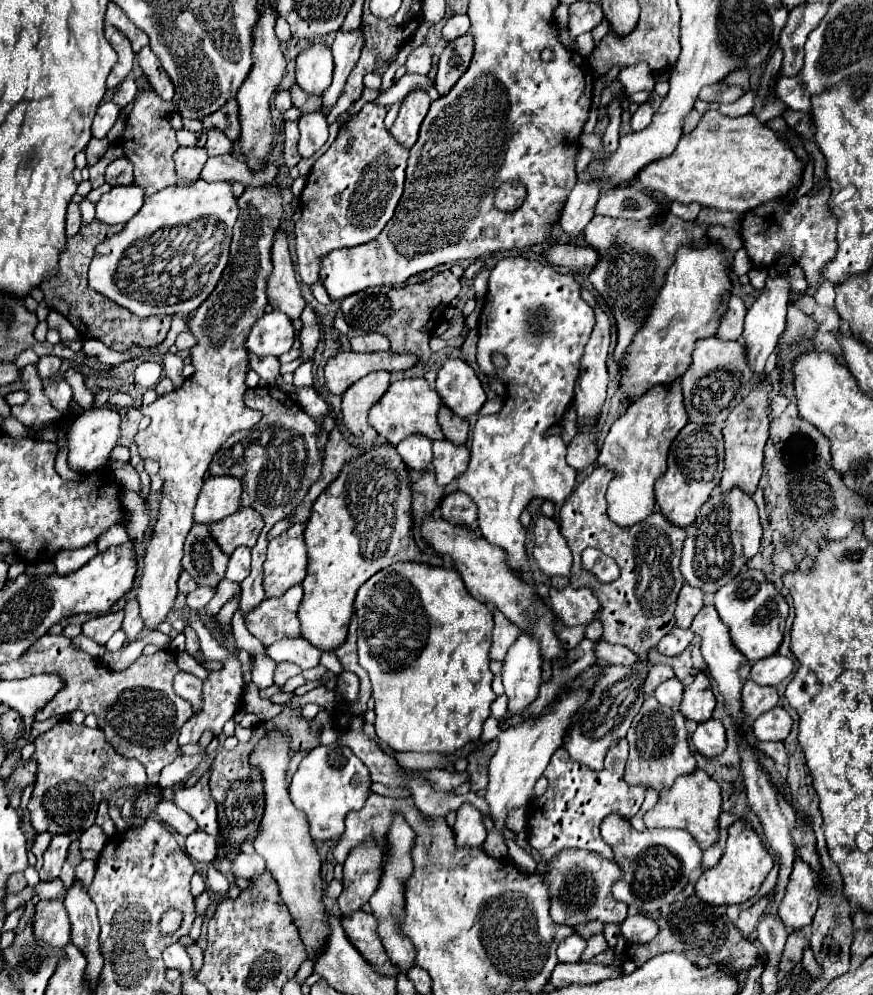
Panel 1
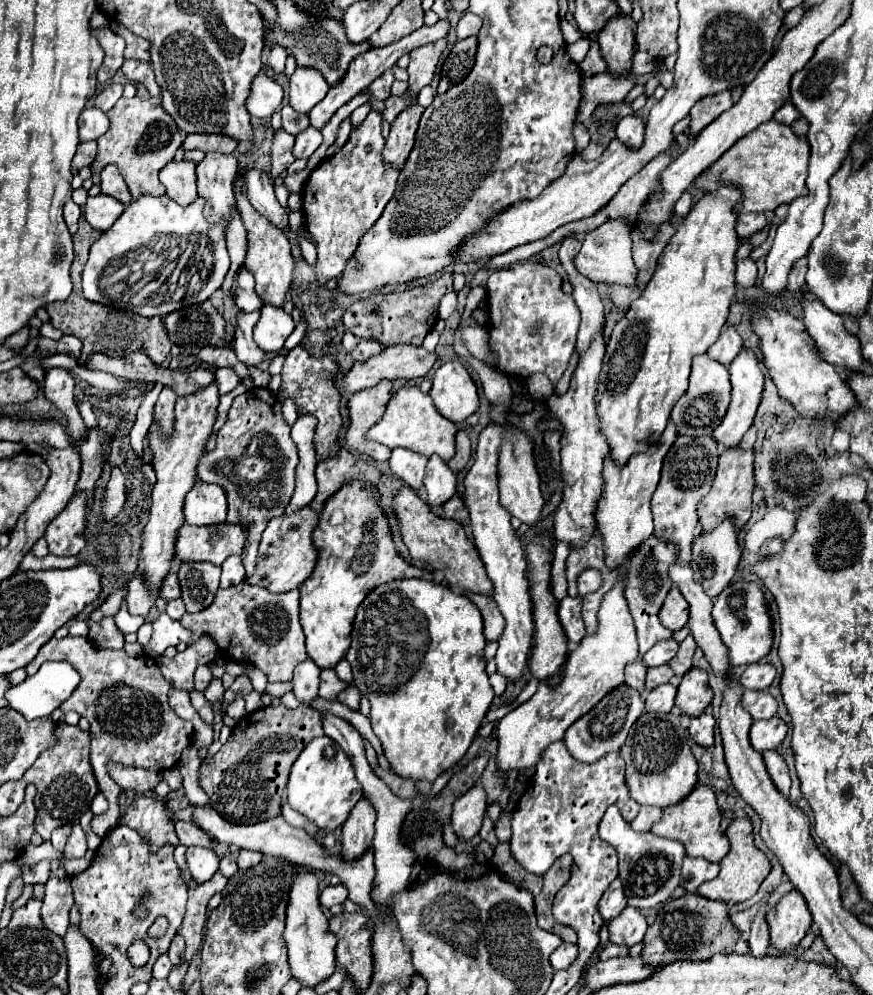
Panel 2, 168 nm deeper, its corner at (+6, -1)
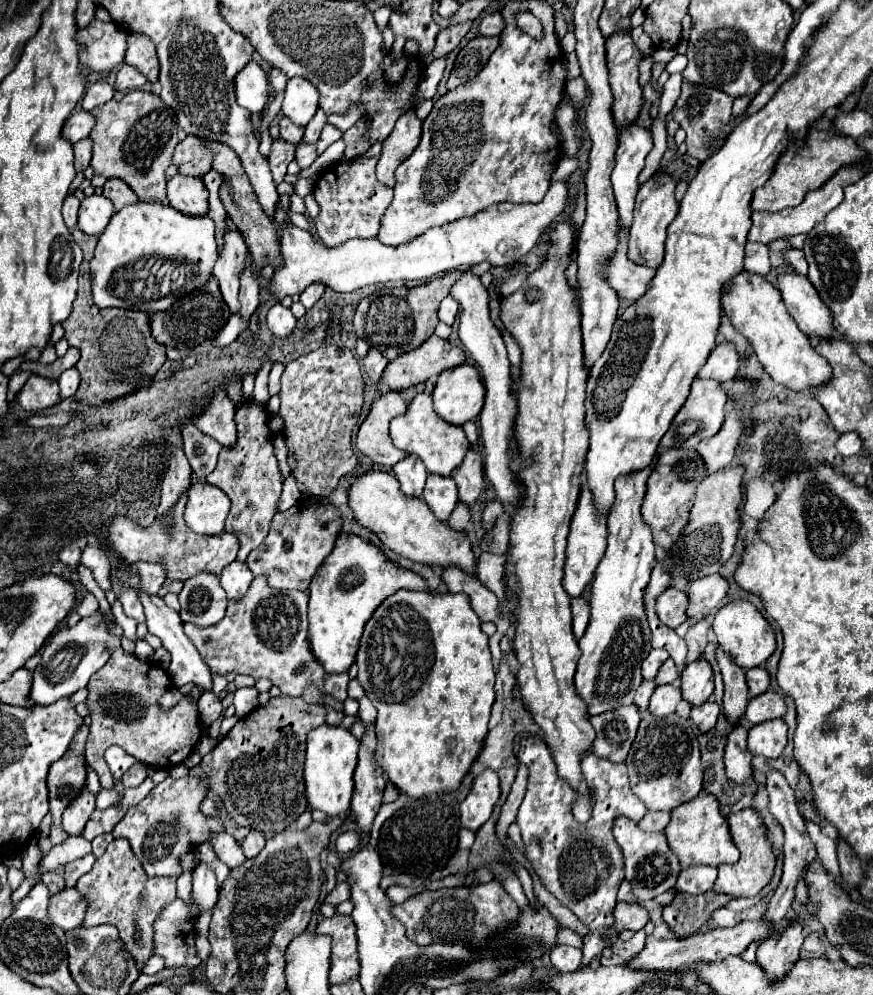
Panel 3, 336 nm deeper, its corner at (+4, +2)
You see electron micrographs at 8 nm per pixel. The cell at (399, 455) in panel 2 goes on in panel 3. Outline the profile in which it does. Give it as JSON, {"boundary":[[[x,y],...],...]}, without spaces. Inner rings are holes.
{"boundary":[[[408,455],[400,463],[396,463],[392,469],[394,469],[396,479],[400,481],[402,493],[406,493],[410,497],[420,497],[422,495],[428,471],[426,471],[424,463],[420,463],[420,459],[416,455]]]}

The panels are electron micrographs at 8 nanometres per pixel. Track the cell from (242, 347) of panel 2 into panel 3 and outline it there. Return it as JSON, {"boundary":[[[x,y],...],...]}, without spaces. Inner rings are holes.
{"boundary":[[[226,233],[224,235],[224,247],[220,255],[220,263],[214,267],[214,277],[218,279],[222,297],[232,313],[240,313],[238,303],[238,289],[240,289],[240,271],[242,261],[246,257],[246,245],[244,239],[238,233]]]}

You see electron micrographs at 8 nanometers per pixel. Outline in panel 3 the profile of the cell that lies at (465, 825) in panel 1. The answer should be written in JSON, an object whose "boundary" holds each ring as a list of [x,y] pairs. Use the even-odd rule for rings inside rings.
{"boundary":[[[490,769],[482,771],[474,779],[466,799],[460,803],[460,825],[470,831],[478,831],[488,821],[498,797],[498,775]]]}

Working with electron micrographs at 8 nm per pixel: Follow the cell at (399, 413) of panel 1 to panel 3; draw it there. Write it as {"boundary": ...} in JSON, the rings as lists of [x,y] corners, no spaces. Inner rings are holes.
{"boundary":[[[418,393],[408,403],[406,413],[390,421],[390,437],[398,449],[418,455],[430,473],[438,473],[444,477],[450,477],[450,473],[462,463],[470,447],[470,441],[466,439],[462,427],[450,425],[436,415],[436,411],[432,409],[432,397],[428,393]]]}

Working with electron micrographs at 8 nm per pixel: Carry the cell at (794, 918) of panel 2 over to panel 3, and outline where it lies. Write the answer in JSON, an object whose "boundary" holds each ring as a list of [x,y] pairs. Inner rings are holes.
{"boundary":[[[798,921],[788,923],[784,931],[780,931],[778,935],[770,935],[758,945],[756,963],[760,963],[760,967],[764,967],[768,975],[772,975],[772,979],[778,979],[780,975],[786,975],[792,963],[796,963],[802,943],[802,925]]]}

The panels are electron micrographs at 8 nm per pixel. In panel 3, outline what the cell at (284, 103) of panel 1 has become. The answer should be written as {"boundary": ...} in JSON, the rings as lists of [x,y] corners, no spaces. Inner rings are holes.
{"boundary":[[[252,61],[240,75],[236,75],[236,99],[240,107],[248,109],[250,113],[262,113],[270,101],[270,83],[262,67]]]}

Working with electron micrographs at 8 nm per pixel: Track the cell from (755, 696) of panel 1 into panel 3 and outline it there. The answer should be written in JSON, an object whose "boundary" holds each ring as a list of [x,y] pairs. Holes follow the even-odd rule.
{"boundary":[[[766,691],[766,693],[748,701],[744,719],[750,725],[758,725],[758,723],[764,723],[764,721],[770,721],[770,719],[778,719],[784,713],[786,713],[784,697],[774,693],[774,691]]]}

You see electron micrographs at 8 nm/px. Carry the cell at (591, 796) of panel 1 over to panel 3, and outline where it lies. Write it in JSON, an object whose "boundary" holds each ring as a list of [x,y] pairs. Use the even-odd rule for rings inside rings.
{"boundary":[[[522,737],[518,761],[530,771],[526,797],[516,815],[524,841],[524,857],[542,877],[548,891],[554,893],[588,927],[588,933],[582,937],[582,969],[588,967],[590,961],[606,947],[608,929],[614,925],[612,911],[616,905],[616,891],[624,879],[622,851],[612,837],[612,823],[618,815],[640,821],[646,807],[630,789],[626,763],[612,763],[586,753],[582,755],[580,767],[584,781],[592,791],[594,807],[588,823],[580,825],[572,817],[572,805],[576,803],[578,793],[558,775],[550,747],[540,737]]]}

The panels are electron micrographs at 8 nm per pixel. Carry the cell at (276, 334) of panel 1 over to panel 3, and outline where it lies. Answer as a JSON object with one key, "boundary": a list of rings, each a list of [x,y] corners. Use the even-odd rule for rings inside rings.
{"boundary":[[[276,303],[274,307],[270,307],[266,321],[268,321],[268,329],[272,331],[274,337],[288,337],[296,327],[296,317],[282,303]]]}

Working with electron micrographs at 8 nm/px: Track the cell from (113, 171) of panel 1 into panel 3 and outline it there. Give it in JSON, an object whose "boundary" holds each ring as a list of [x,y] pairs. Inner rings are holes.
{"boundary":[[[108,179],[106,181],[106,185],[104,185],[104,197],[108,197],[114,203],[116,211],[120,211],[122,207],[138,201],[136,193],[124,181],[120,181],[120,179]]]}

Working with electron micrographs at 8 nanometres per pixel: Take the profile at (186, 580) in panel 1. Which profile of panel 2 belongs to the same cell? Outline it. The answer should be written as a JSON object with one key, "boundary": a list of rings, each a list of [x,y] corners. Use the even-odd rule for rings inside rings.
{"boundary":[[[168,572],[162,586],[160,586],[160,598],[164,600],[172,600],[172,598],[180,598],[180,586],[178,586],[178,576],[176,572]]]}

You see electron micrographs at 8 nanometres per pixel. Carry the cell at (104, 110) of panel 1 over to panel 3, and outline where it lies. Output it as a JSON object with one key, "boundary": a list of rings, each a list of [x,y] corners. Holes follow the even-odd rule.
{"boundary":[[[82,109],[74,115],[70,115],[70,119],[66,119],[62,133],[68,141],[76,143],[80,139],[86,139],[90,135],[90,131],[94,129],[94,125],[96,125],[96,117],[90,111]]]}

